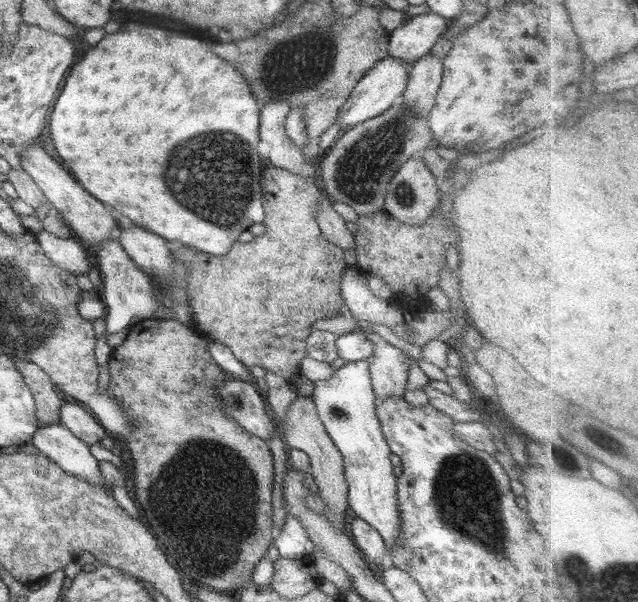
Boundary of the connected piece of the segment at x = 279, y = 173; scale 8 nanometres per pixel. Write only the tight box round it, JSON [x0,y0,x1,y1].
[172,164,349,384]

